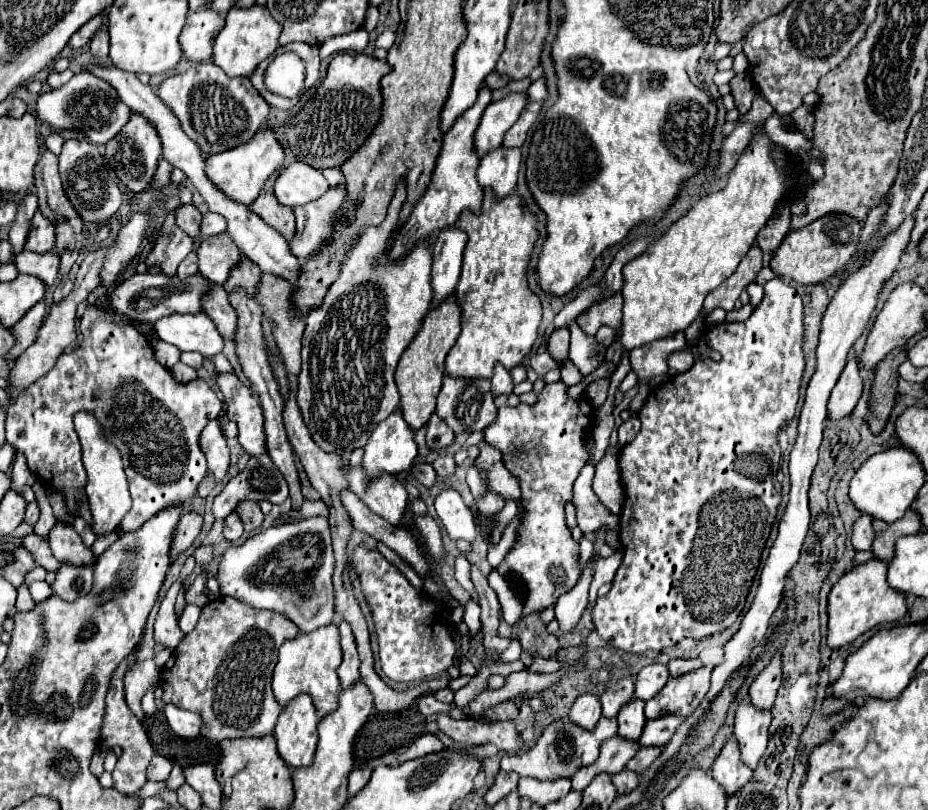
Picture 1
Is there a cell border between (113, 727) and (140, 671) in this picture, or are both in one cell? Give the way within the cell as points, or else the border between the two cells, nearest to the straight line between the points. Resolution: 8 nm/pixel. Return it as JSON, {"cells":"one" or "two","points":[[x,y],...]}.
{"cells":"two","points":[[137,659],[128,668],[128,670],[126,670],[126,674],[124,674],[123,681],[124,696],[126,702],[128,703],[130,710],[141,721]]}

